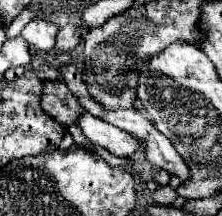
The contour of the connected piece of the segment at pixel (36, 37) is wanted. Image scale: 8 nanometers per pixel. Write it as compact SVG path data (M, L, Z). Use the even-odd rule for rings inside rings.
M34 18L26 24L26 28L22 30L22 38L34 46L40 52L48 52L54 48L56 44L56 32L58 28L52 22L46 22L42 18Z

